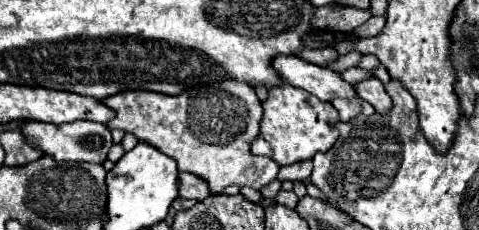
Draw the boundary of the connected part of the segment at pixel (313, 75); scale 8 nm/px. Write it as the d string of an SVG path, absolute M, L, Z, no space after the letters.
M276 58L274 68L282 74L282 80L290 86L302 88L320 100L334 100L334 98L358 98L356 86L346 82L340 72L306 62L302 58Z

